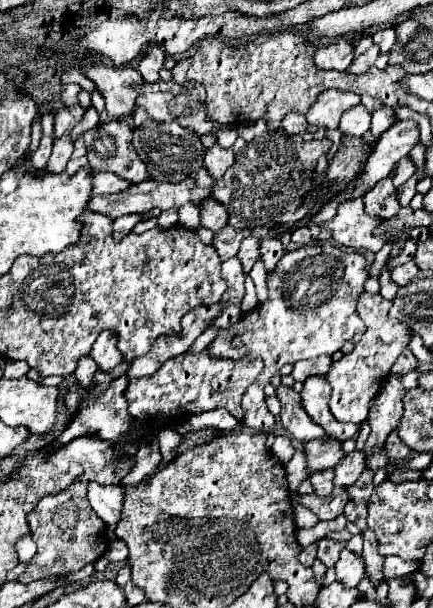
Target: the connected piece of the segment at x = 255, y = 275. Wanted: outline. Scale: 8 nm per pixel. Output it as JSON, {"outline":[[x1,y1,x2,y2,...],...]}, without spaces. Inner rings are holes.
{"outline":[[258,260,249,273,252,278,259,302,264,302,268,298,267,273,261,260]]}

